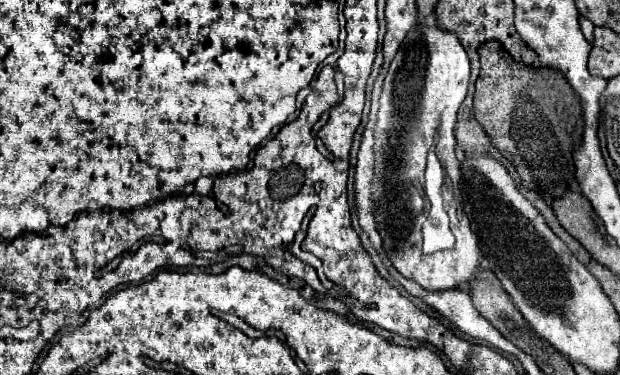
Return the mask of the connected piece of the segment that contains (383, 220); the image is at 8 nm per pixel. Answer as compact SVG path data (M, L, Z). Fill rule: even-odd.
M416 24L402 40L396 58L386 74L378 122L374 130L376 168L372 182L372 202L378 220L378 232L394 268L418 282L426 290L456 290L470 284L480 268L482 252L470 230L468 216L460 196L460 162L456 158L454 124L456 112L466 96L470 78L470 60L454 32L436 26ZM434 148L438 160L446 168L448 182L442 186L444 208L450 216L456 248L434 252L432 258L422 254L422 224L428 216L428 198L424 194L424 170L428 150Z

